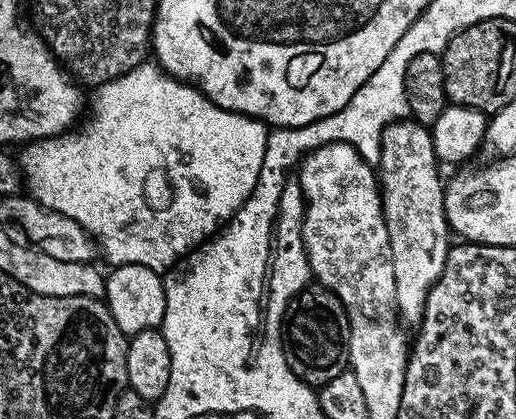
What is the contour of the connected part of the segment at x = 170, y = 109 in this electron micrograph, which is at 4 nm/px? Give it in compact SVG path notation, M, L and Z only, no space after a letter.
M145 63L126 71L126 75L116 77L95 90L96 98L92 101L92 118L81 133L69 131L58 137L44 137L41 141L30 141L18 153L18 164L23 184L27 192L40 205L68 215L89 233L96 243L97 250L109 261L109 266L141 265L157 271L167 271L180 260L188 256L196 246L207 241L230 218L239 211L244 200L254 191L258 183L258 171L262 171L262 155L266 155L266 139L270 129L263 121L248 117L245 113L235 113L229 109L218 107L195 85L187 81L178 81L164 72L156 63Z

